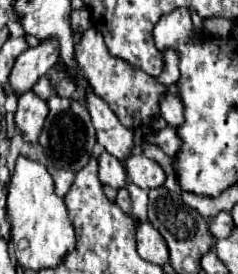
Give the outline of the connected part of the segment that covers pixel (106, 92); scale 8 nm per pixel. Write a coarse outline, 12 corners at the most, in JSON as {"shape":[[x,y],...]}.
{"shape":[[96,29],[76,45],[84,77],[126,127],[150,125],[154,77],[112,57]]}

